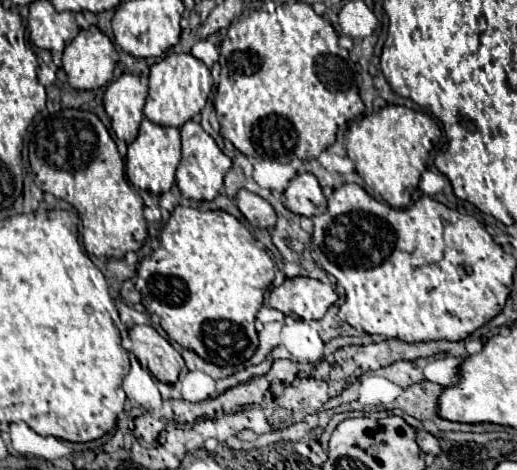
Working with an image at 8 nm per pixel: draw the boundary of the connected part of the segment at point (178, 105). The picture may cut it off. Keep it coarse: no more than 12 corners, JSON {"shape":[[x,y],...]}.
{"shape":[[191,54],[151,66],[143,113],[181,128],[212,89]]}

